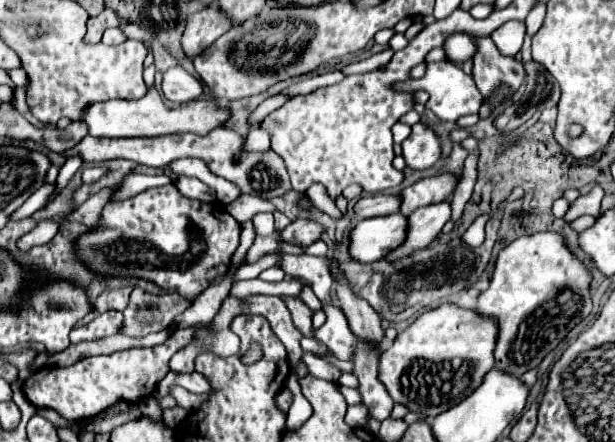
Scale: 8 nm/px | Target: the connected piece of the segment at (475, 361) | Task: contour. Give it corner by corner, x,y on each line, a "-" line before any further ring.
443,303
415,319
393,345
383,351
379,379
393,401
413,413
437,417
469,397
483,381
483,375
495,365
495,319
483,317
475,309
463,309
455,303

